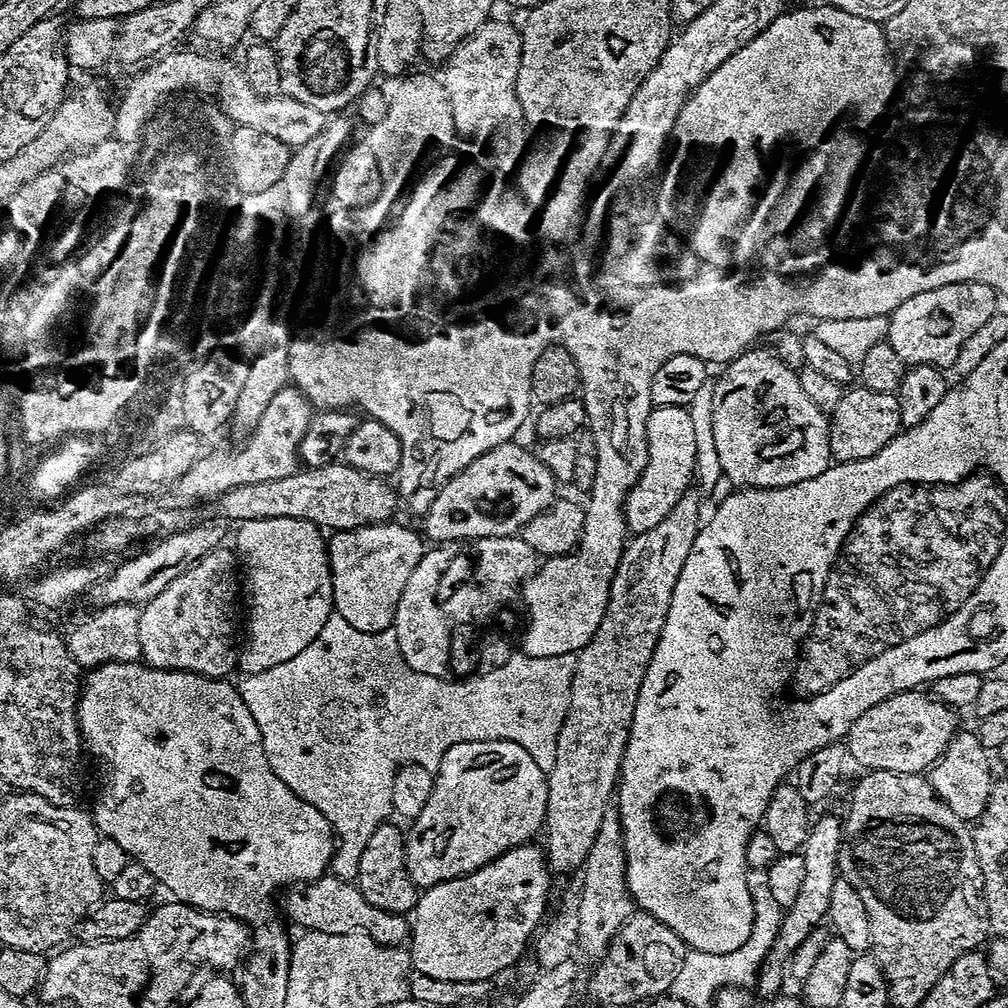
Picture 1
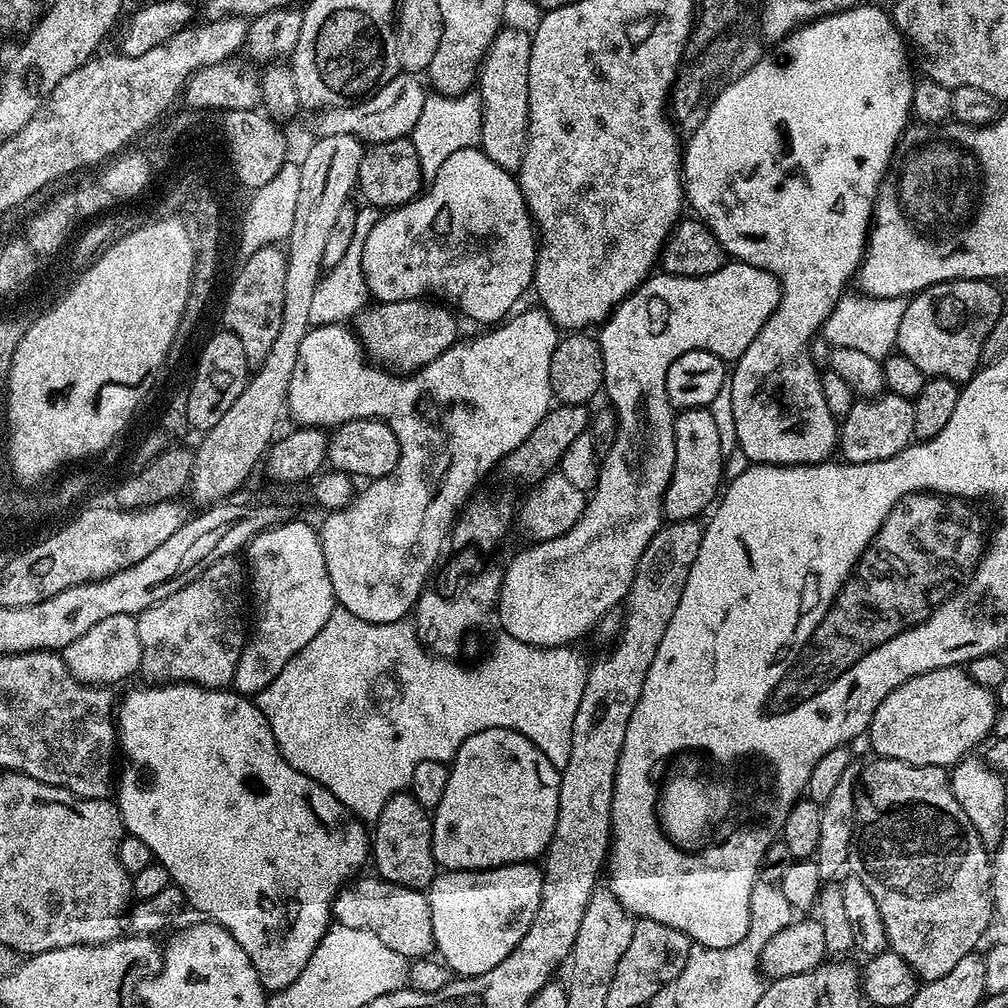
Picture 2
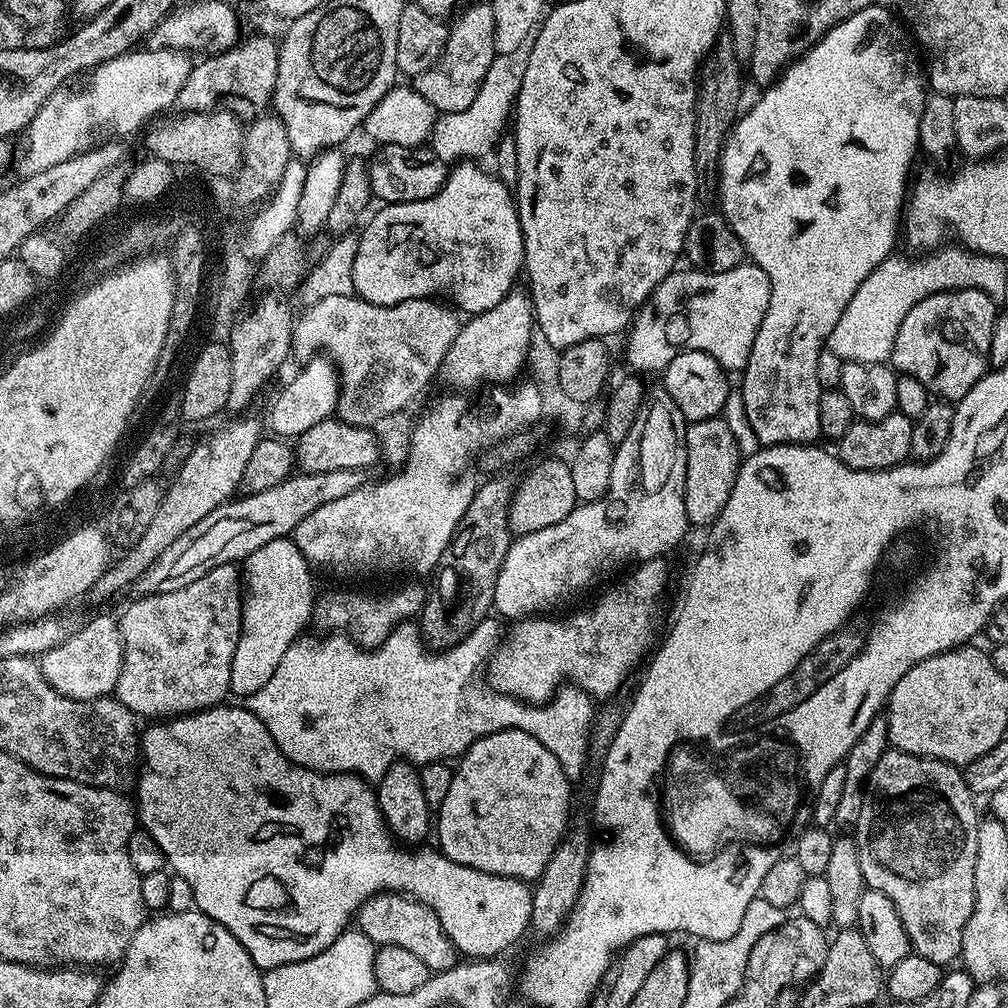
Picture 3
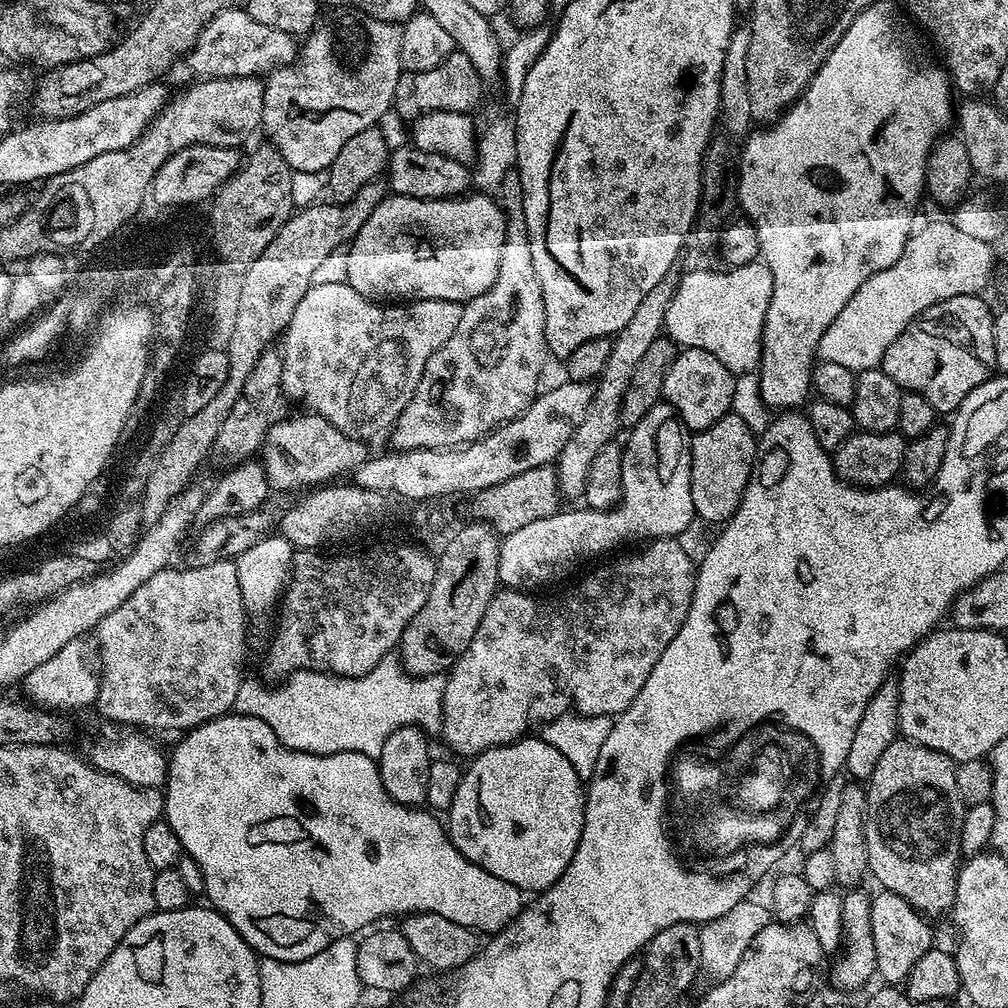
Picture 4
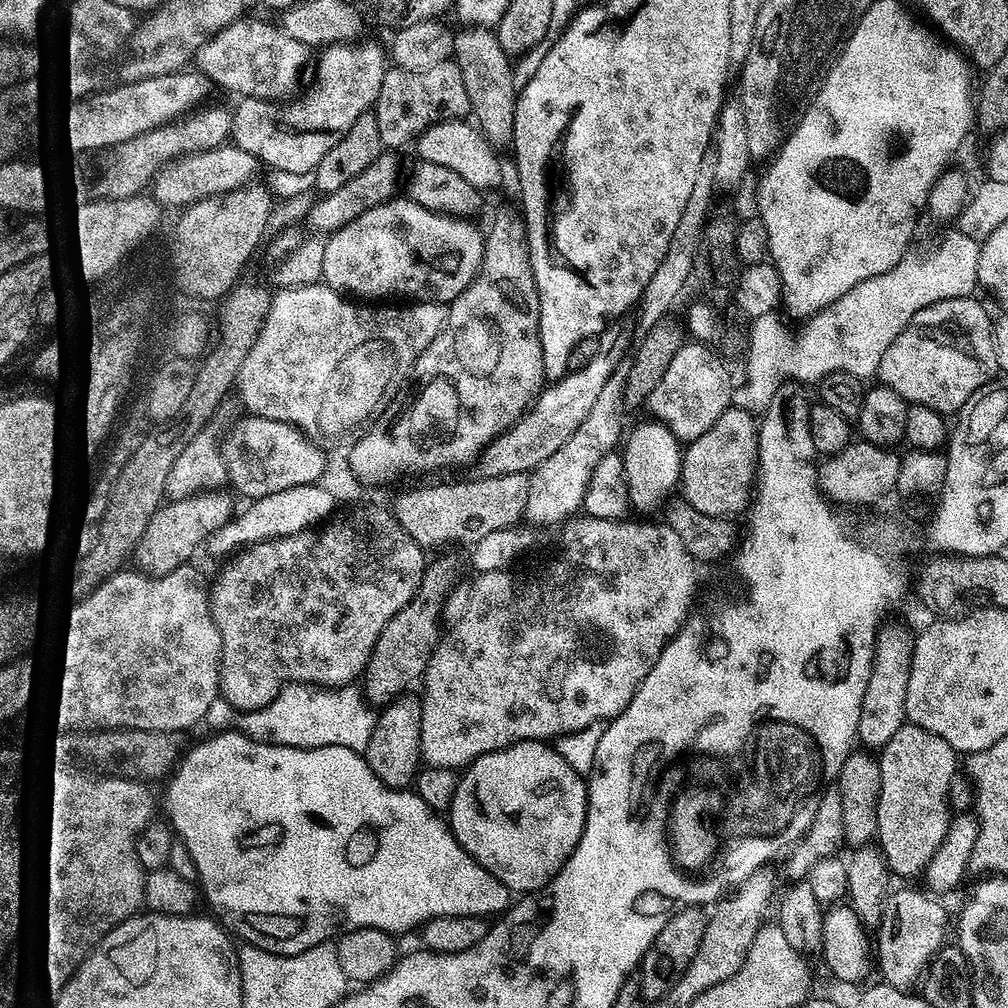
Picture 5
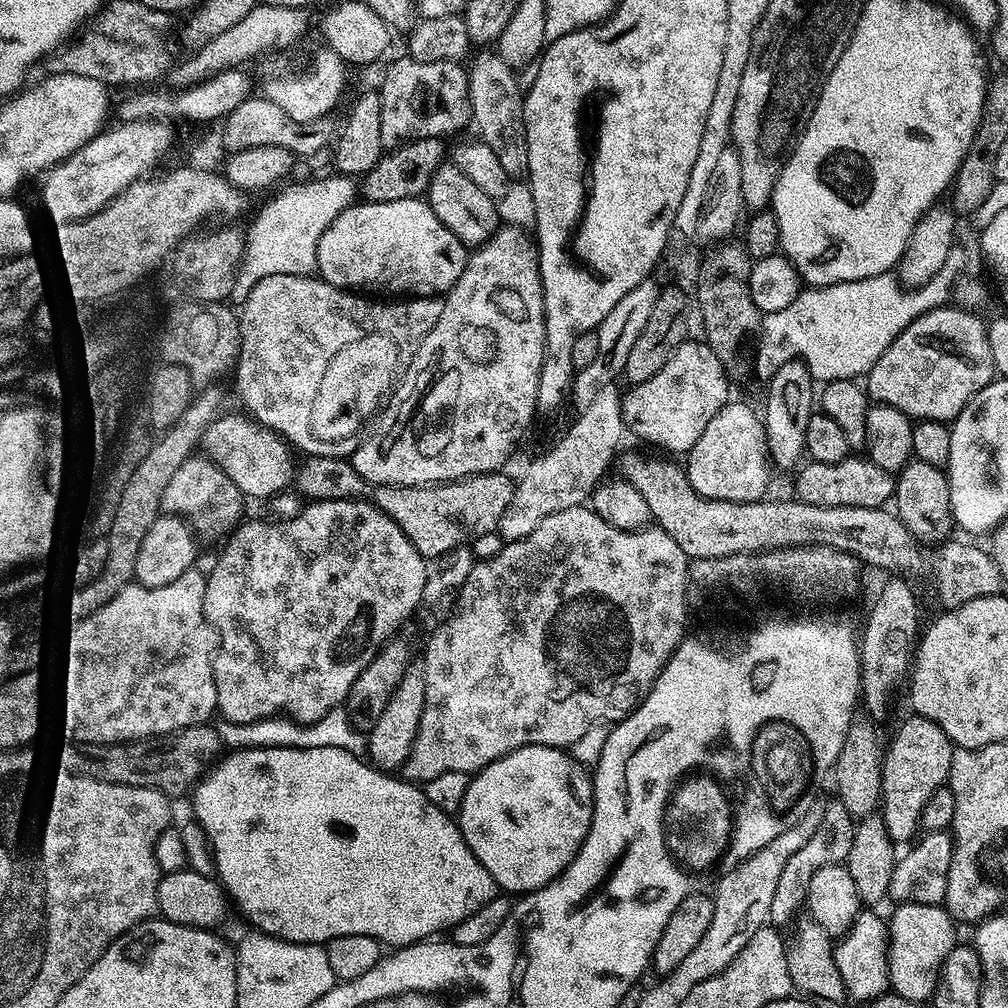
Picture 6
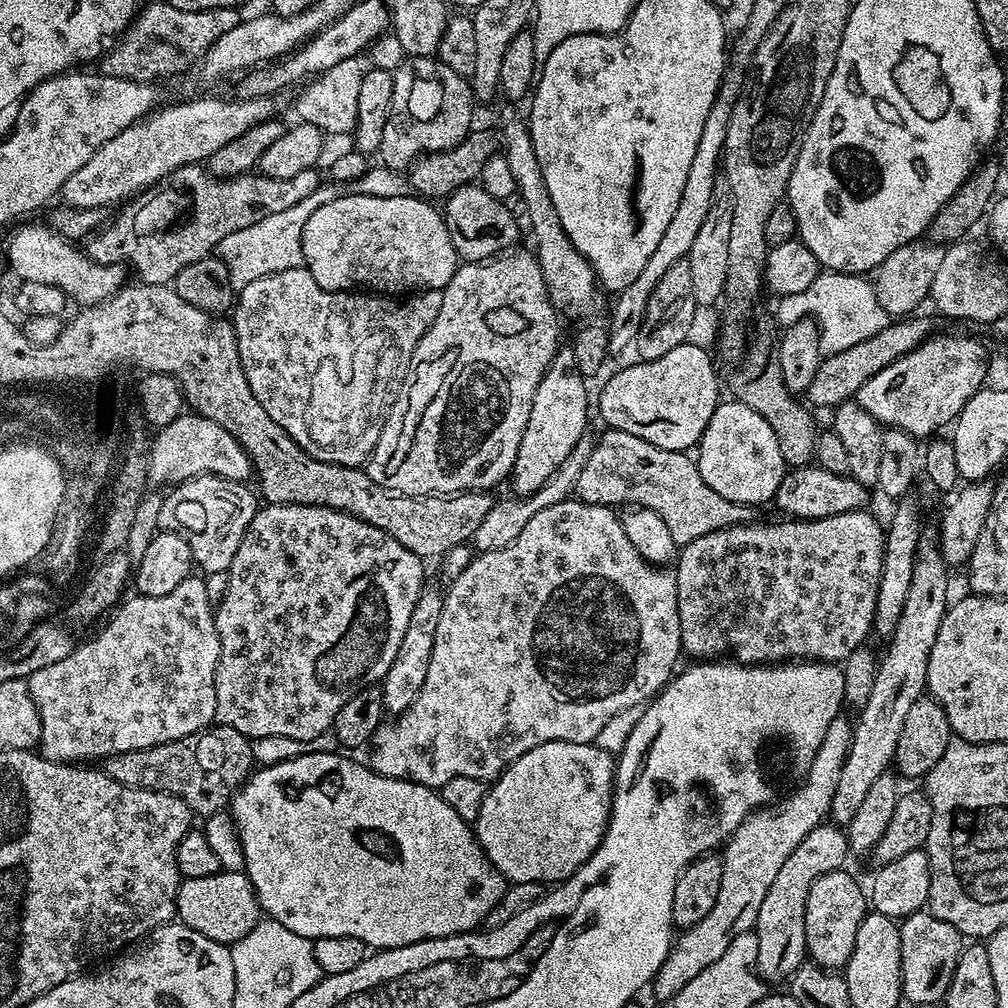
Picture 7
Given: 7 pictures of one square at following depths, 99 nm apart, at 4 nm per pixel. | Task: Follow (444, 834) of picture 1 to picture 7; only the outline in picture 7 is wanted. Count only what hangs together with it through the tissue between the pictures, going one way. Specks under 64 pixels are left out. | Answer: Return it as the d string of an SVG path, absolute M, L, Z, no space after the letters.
M546 742L526 750L501 776L491 781L482 810L474 822L476 841L482 846L486 858L504 875L505 881L538 882L555 885L573 876L598 850L606 834L612 813L612 781L616 778L613 753L596 745L578 742Z

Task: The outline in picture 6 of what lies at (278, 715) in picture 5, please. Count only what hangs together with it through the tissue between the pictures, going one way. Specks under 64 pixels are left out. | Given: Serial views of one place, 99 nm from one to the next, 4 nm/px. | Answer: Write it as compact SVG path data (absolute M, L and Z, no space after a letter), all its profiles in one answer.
M343 707L330 710L318 722L298 724L287 718L273 718L242 724L221 719L215 725L220 736L220 743L225 749L241 748L341 748L351 752L353 756L363 757L366 752L365 733L357 732L348 721L348 713Z

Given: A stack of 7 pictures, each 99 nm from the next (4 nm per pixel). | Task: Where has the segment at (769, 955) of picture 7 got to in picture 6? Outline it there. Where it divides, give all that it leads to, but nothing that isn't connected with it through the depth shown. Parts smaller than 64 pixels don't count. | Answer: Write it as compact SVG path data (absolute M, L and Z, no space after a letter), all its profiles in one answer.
M832 798L832 801L827 801L822 814L822 822L818 822L818 830L814 830L806 846L802 846L802 850L798 850L798 854L794 854L794 858L786 862L778 878L778 886L774 889L774 902L770 902L770 914L768 915L773 925L781 926L780 924L790 923L795 918L796 911L799 908L801 911L805 907L810 890L810 878L814 878L819 868L831 864L844 864L847 861L850 846L854 842L856 825L857 821L840 799Z

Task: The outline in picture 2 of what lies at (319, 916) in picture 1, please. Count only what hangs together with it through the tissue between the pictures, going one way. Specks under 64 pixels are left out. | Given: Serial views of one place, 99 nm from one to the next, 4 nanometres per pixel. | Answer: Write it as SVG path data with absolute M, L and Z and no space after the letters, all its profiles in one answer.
M379 878L371 879L357 879L345 884L332 899L331 919L341 928L370 930L382 946L390 946L394 954L402 954L409 961L431 957L436 943L427 895L415 888L403 888Z

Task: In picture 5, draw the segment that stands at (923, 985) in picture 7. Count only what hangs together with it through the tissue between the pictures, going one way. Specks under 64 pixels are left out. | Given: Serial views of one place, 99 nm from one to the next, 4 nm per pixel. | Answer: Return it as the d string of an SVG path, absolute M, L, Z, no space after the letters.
M900 888L896 892L895 889L884 901L884 908L880 911L880 937L874 940L878 972L880 968L884 975L881 976L883 983L903 992L915 989L921 983L928 964L946 944L944 931L948 928L948 916L938 901L931 900L936 898L925 892L915 892L912 888Z

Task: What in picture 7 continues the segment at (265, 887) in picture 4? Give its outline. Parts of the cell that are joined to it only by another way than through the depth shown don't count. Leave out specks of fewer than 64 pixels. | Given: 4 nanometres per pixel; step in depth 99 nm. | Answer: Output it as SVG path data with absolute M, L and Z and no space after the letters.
M315 752L291 756L289 760L280 760L276 764L257 767L247 782L236 791L230 805L230 813L235 821L237 837L244 851L244 871L248 873L250 882L256 891L260 903L260 911L265 917L282 922L286 930L294 930L294 934L302 934L307 940L318 938L358 938L369 949L383 950L401 948L417 944L423 940L437 940L447 936L461 936L464 932L479 929L484 919L498 906L498 898L502 898L506 881L486 858L482 846L476 841L476 833L469 821L458 818L458 814L446 802L442 802L439 791L415 784L409 780L395 780L378 774L367 763L359 764L351 760L351 755L335 752Z

